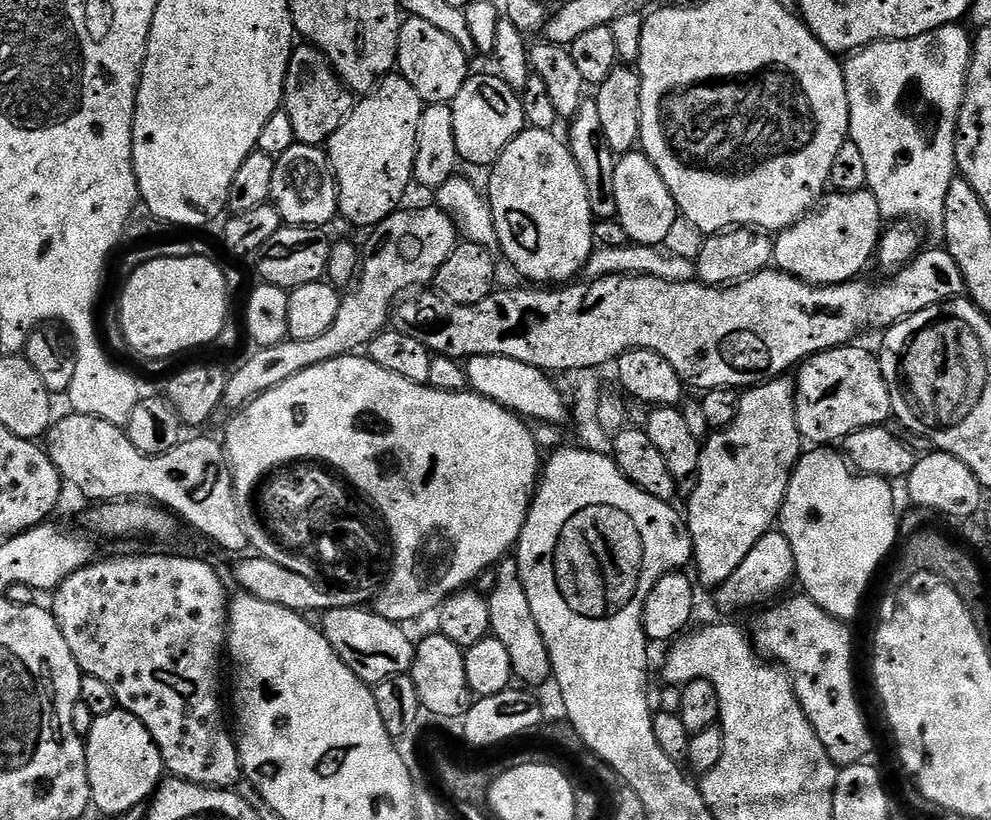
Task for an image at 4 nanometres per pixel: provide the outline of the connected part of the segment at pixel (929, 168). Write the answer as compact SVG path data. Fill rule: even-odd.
M959 23L947 24L944 28L935 28L925 36L916 36L913 40L877 40L875 44L859 49L843 61L844 81L846 94L850 106L850 126L848 131L850 139L862 150L862 159L866 161L866 174L868 175L867 191L874 194L880 207L880 215L888 222L915 222L920 224L943 225L944 211L946 210L946 190L950 190L950 182L957 179L956 171L956 127L958 114L962 110L964 101L964 83L968 77L968 65L972 62L973 41L968 32Z

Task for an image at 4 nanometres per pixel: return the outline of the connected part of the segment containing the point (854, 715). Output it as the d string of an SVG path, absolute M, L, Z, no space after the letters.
M797 594L783 600L765 607L750 627L750 639L757 653L778 662L779 667L792 677L796 697L806 718L814 726L822 746L826 746L826 754L830 754L837 766L867 761L871 757L868 755L872 752L872 736L856 697L849 625L826 614L826 610L809 596Z

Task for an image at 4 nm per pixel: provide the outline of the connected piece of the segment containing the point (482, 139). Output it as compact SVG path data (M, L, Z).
M469 75L468 80L458 90L458 98L451 102L454 114L454 142L463 163L491 166L506 150L506 146L519 132L525 131L524 111L520 101L521 93L515 92L502 78Z

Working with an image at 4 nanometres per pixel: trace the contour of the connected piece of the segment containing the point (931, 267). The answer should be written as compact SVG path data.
M939 247L932 248L929 252L927 250L921 251L911 264L903 265L900 271L891 273L887 278L884 278L888 280L882 281L881 284L867 284L864 278L847 280L844 284L808 284L806 281L798 279L797 276L791 276L779 270L765 270L759 272L757 276L750 276L747 280L741 280L727 286L701 284L696 280L691 280L690 282L666 282L653 276L601 276L589 279L587 281L589 284L572 282L567 286L524 286L528 288L517 286L507 290L497 290L482 302L471 304L470 306L455 304L444 299L443 296L435 291L424 290L421 291L424 292L421 296L409 295L407 298L401 299L393 307L390 324L395 331L406 334L409 338L416 339L417 342L422 342L422 346L426 346L433 354L449 356L461 362L467 362L472 356L505 356L506 358L518 358L518 362L526 362L526 366L541 368L542 371L549 374L563 374L568 370L577 370L582 367L598 368L604 362L619 360L623 352L630 352L634 348L649 348L658 354L662 354L662 358L666 358L666 362L670 362L670 366L674 366L674 370L678 370L680 379L684 381L689 389L734 388L747 390L756 387L758 384L765 384L767 380L783 377L787 373L784 372L787 368L793 367L792 369L795 369L797 365L807 360L808 357L816 356L819 352L829 352L832 348L851 345L855 341L852 339L863 328L887 330L892 325L902 322L930 306L945 304L947 300L963 297L965 291L962 270L958 270L958 262L954 262L954 258L948 252L947 247Z

